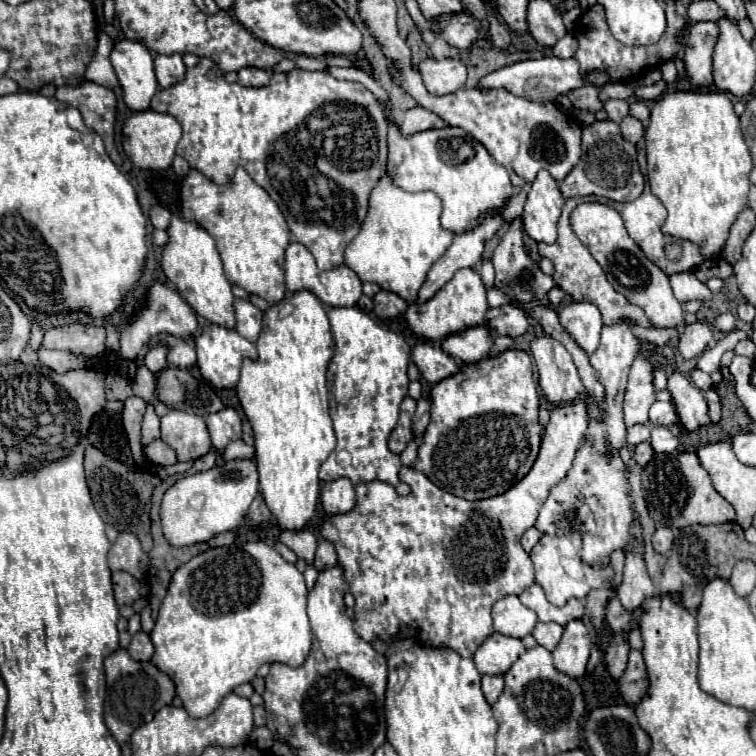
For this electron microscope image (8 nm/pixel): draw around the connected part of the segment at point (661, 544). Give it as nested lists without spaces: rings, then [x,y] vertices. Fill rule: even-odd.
[[[658,526],[654,536],[652,536],[652,546],[658,554],[666,554],[672,548],[674,542],[674,532],[668,526]]]

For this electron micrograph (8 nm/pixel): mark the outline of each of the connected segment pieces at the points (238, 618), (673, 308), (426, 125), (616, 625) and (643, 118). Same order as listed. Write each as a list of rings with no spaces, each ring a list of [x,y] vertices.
[[[262,540],[234,542],[232,546],[200,552],[196,558],[182,564],[170,580],[156,626],[150,634],[156,648],[152,664],[172,678],[176,694],[188,714],[192,714],[192,718],[204,718],[216,710],[220,698],[230,694],[236,686],[250,682],[262,664],[282,662],[290,668],[304,664],[312,646],[306,594],[302,572]]]
[[[580,204],[570,216],[576,236],[588,246],[592,256],[604,268],[608,280],[620,290],[632,304],[638,304],[654,324],[654,328],[674,328],[684,320],[682,304],[674,298],[670,278],[650,258],[644,256],[636,240],[630,238],[622,216],[606,204]]]
[[[414,106],[414,108],[406,110],[404,112],[404,120],[400,124],[402,134],[414,134],[414,132],[420,132],[420,130],[444,128],[444,126],[446,126],[446,122],[438,114],[426,110],[422,106]]]
[[[614,596],[612,600],[608,600],[606,604],[606,624],[614,630],[614,632],[620,632],[620,630],[632,630],[640,620],[640,608],[636,610],[636,614],[628,614],[620,600]]]
[[[630,100],[630,116],[638,118],[646,126],[650,116],[650,106],[644,100]]]

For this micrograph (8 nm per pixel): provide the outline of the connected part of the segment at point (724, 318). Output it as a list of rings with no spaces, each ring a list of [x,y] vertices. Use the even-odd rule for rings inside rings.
[[[724,312],[724,314],[716,314],[712,324],[714,324],[714,330],[716,330],[716,332],[728,334],[728,332],[734,330],[734,322],[736,322],[736,318],[734,318],[730,312]]]

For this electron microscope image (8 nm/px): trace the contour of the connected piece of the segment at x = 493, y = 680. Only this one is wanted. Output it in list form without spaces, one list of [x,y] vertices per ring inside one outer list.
[[[482,676],[482,692],[488,700],[488,704],[494,704],[496,698],[504,690],[504,678],[502,676]]]

